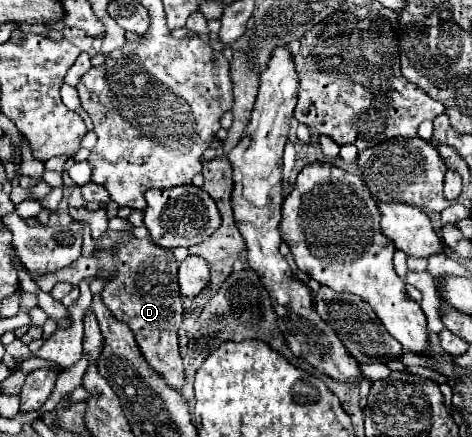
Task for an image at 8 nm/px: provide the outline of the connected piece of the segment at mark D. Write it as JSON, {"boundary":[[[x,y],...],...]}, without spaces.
{"boundary":[[[129,239],[127,243],[117,243],[119,249],[103,249],[99,251],[99,255],[95,257],[79,257],[75,263],[71,263],[65,269],[53,271],[51,275],[43,275],[43,279],[33,279],[41,291],[49,293],[53,289],[55,283],[59,281],[67,281],[71,285],[79,285],[81,279],[85,277],[93,277],[97,273],[101,273],[103,279],[107,279],[107,285],[103,289],[103,303],[109,307],[109,311],[123,323],[129,325],[129,329],[133,331],[139,349],[143,351],[143,357],[147,359],[147,363],[151,363],[151,367],[155,367],[155,371],[159,371],[159,375],[163,375],[165,383],[169,387],[175,387],[177,391],[181,391],[179,387],[183,385],[185,379],[185,369],[183,369],[183,361],[179,357],[179,343],[177,343],[177,329],[181,327],[183,321],[183,307],[181,307],[181,291],[179,291],[179,283],[177,283],[177,269],[179,263],[175,261],[173,253],[159,245],[155,245],[149,239]]]}

